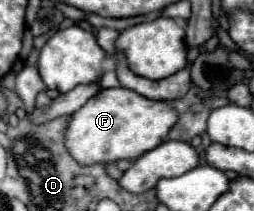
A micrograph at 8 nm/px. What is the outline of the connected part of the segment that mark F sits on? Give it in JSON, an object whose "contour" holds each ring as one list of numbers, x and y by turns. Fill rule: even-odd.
{"contour":[[126,87,102,89,98,95,88,99,84,107,70,115,70,121,64,129,64,147,80,165,138,159,146,151,158,147,176,121,178,113,168,101,144,99]]}

